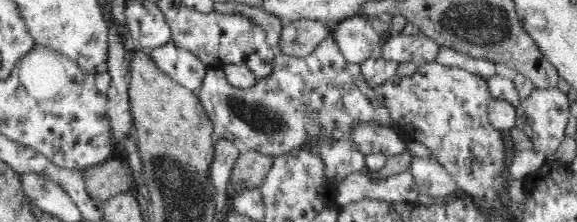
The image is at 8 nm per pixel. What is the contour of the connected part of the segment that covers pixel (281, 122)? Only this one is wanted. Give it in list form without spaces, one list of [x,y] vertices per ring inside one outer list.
[[[331,33],[319,42],[311,54],[299,56],[282,50],[280,54],[273,56],[271,70],[248,87],[231,83],[226,77],[223,65],[204,64],[204,73],[197,87],[197,95],[211,117],[215,130],[230,133],[239,140],[244,149],[255,150],[272,157],[285,155],[303,145],[329,146],[333,142],[353,142],[355,130],[359,129],[359,126],[373,125],[390,128],[393,123],[391,111],[385,105],[383,98],[365,93],[359,87],[357,79],[344,67],[345,63],[346,59]]]

